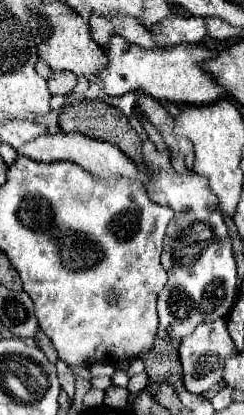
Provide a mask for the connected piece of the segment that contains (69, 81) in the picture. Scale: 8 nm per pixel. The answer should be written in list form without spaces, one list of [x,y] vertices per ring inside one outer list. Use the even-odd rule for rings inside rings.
[[[51,72],[51,76],[47,78],[49,84],[49,92],[55,94],[69,94],[75,84],[77,84],[77,76],[71,72]]]

